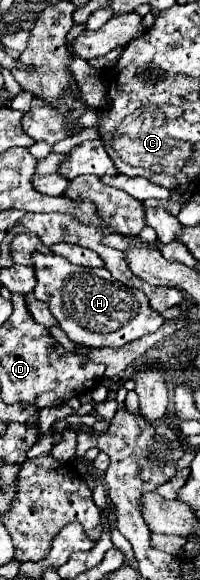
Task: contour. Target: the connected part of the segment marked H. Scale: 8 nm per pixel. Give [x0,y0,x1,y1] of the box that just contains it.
[32,252,164,348]

